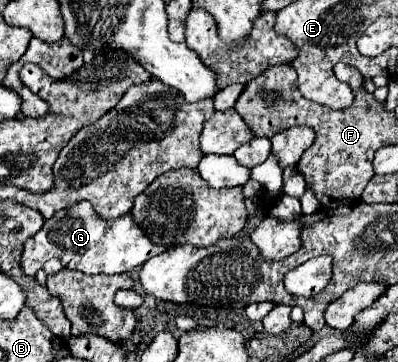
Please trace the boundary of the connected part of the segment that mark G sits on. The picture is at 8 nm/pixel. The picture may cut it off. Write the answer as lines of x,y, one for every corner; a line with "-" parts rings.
81,200
71,208
55,212
49,220
45,220
43,228
35,234
35,238
25,240
21,266
29,278
35,278
49,258
61,258
65,268
79,270
85,274
123,274
143,264
151,256
161,254
163,250
163,246
153,244
143,234
143,230
131,220
129,214
105,220
93,210
91,202

